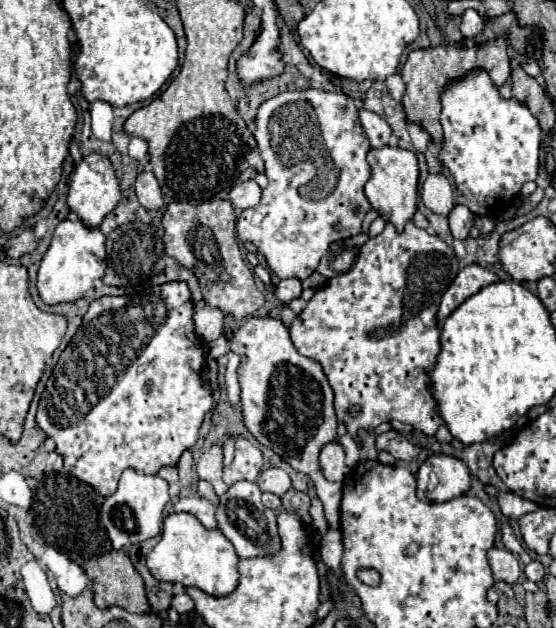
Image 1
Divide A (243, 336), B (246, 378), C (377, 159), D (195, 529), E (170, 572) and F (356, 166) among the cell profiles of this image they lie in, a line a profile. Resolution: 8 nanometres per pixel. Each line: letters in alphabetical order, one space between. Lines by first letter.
A B
C
D E
F

